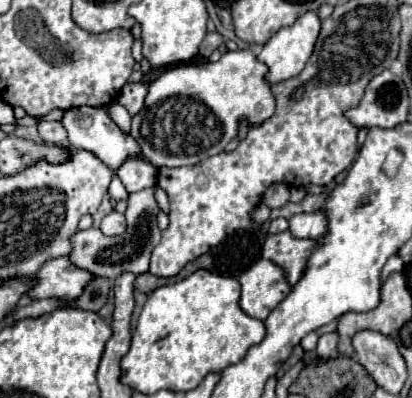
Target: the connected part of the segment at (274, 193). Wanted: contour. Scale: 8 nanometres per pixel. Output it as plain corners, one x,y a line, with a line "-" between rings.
275,183
275,185
271,185
271,189
267,189
267,193
263,193
263,203
271,205
271,209
277,209
289,201
289,195
291,195
291,191
287,185

